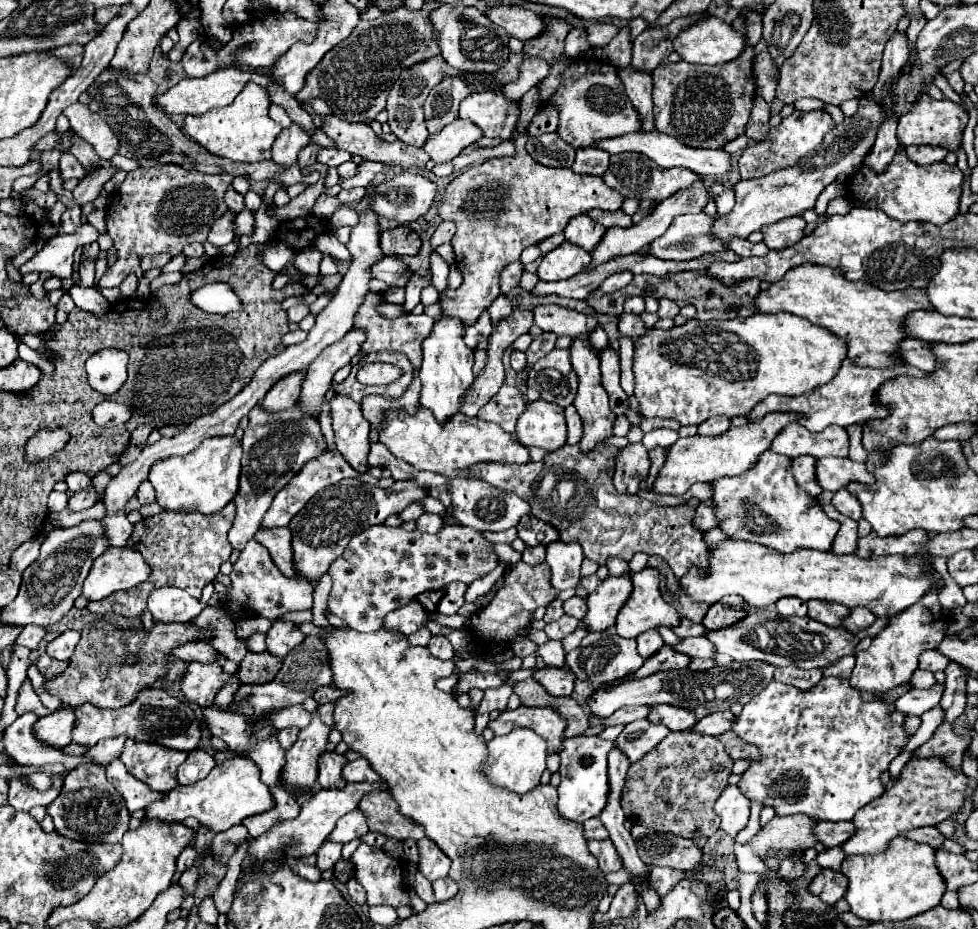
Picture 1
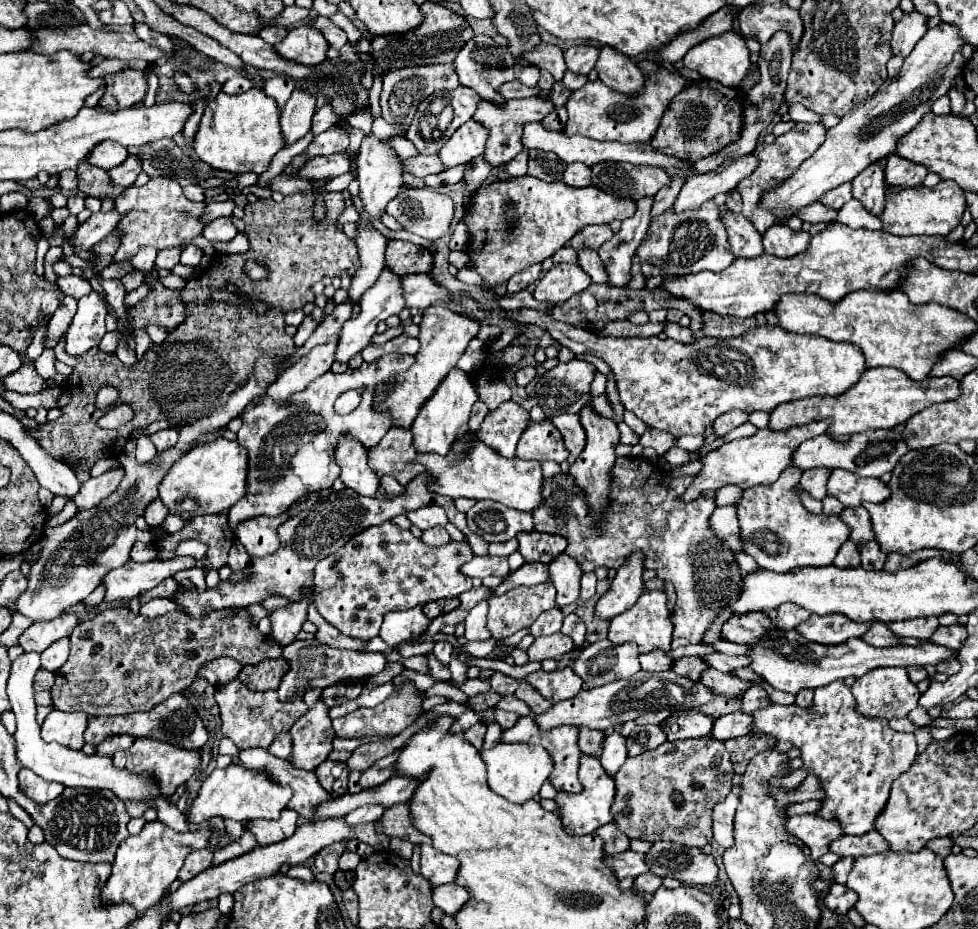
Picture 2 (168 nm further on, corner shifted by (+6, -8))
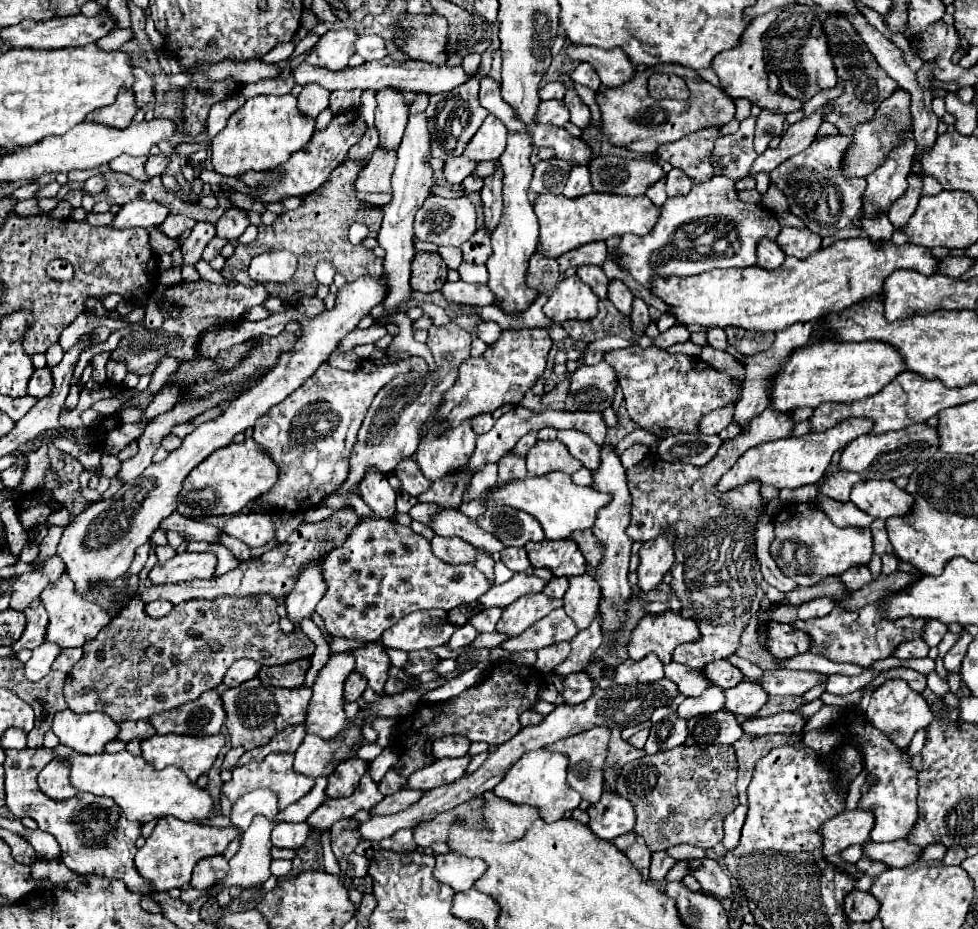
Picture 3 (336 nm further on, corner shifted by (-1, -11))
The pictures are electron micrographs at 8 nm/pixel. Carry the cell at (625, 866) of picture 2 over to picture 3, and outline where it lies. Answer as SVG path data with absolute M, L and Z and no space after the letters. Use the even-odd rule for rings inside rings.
M663 851L653 853L651 867L649 867L649 879L651 879L651 881L661 881L675 863L677 863L677 861L675 861L673 857L669 857L667 853L663 853Z

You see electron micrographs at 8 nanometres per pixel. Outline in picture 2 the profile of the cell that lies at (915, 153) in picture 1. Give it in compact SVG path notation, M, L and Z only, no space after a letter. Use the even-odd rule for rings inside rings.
M892 154L886 160L886 168L884 168L884 180L888 188L914 188L920 186L924 176L928 174L928 170L924 166L914 166L914 162L906 162L904 158Z

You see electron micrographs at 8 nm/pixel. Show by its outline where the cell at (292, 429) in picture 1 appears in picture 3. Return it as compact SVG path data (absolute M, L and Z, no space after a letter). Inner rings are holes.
M409 357L393 365L373 365L371 371L341 371L329 363L321 365L297 391L271 407L253 427L253 439L271 455L279 467L279 479L273 489L261 495L253 505L275 507L281 513L303 513L319 505L323 497L339 491L349 475L349 453L357 443L357 431L375 393L399 373L427 371L423 357Z

